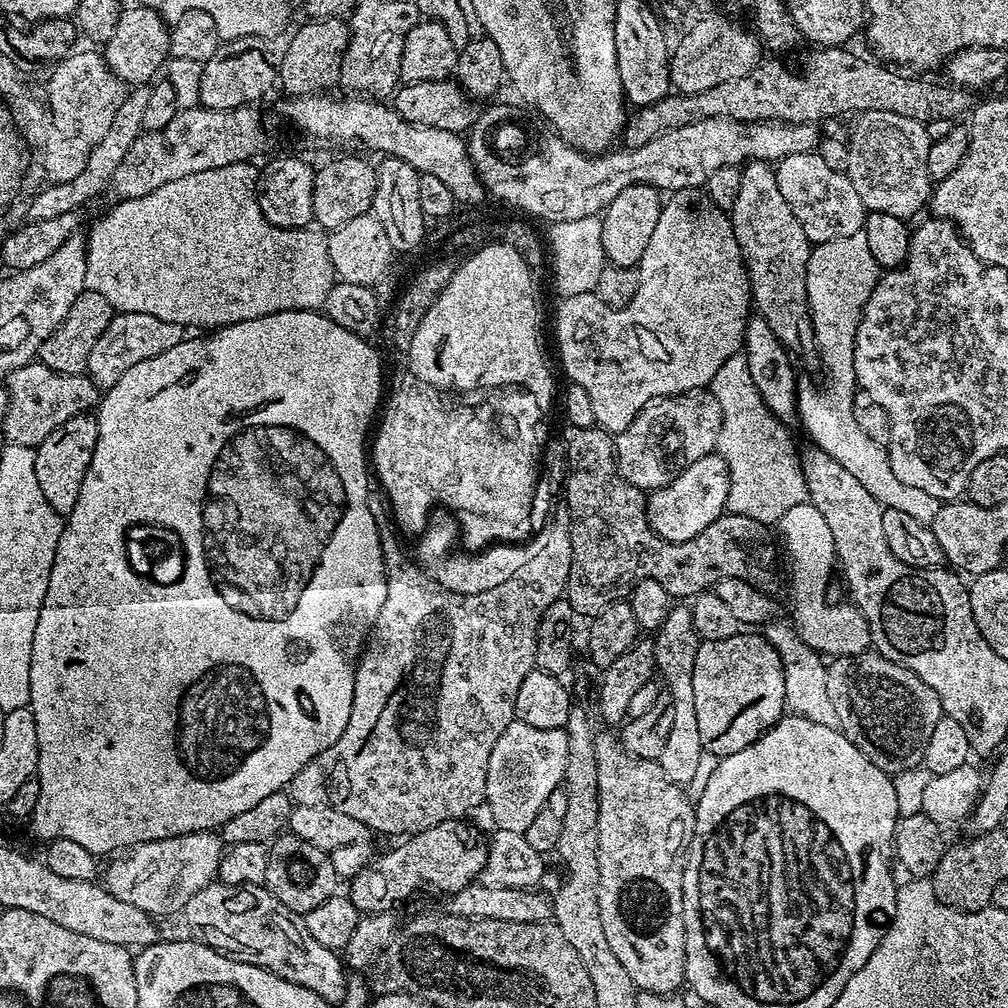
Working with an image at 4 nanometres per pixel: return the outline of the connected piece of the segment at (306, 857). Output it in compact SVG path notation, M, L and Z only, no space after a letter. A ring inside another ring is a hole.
M281 834L271 841L268 849L270 867L266 870L264 884L290 910L298 913L314 910L314 906L322 906L326 898L337 895L338 877L332 857L318 846L306 842L306 838L298 838L291 834Z

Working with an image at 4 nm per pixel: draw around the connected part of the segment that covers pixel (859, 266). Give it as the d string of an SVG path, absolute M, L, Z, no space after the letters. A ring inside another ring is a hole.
M864 231L855 232L850 234L846 238L834 238L834 242L822 242L815 245L812 250L812 256L808 259L808 278L806 280L806 286L808 290L808 304L812 308L812 322L816 325L816 334L818 337L819 347L824 348L824 364L828 367L828 389L823 392L820 388L804 388L801 387L798 392L798 420L804 423L806 431L812 435L811 443L815 447L820 448L826 454L830 454L836 461L842 466L846 466L846 470L850 470L850 474L854 474L858 478L858 482L862 482L862 486L866 486L866 490L870 490L870 494L874 494L874 498L884 508L893 508L894 510L902 510L902 514L910 514L910 518L918 518L918 522L923 524L932 525L934 518L941 510L942 502L938 498L934 498L934 494L926 494L923 490L918 490L914 486L906 486L906 482L901 482L898 479L898 474L894 474L894 466L890 466L890 458L888 457L887 447L878 442L870 442L870 438L866 438L866 434L862 434L862 430L858 430L858 422L854 422L854 414L852 413L852 396L858 390L856 382L856 375L854 374L854 344L856 342L856 335L858 334L858 326L860 325L860 316L864 313L864 307L866 306L868 299L870 298L872 291L876 286L878 279L878 265L874 254L870 250L870 242L866 242L866 234Z

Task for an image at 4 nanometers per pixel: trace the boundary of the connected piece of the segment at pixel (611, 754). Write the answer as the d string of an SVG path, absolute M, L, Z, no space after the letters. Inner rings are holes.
M601 731L596 737L595 757L598 758L598 770L600 771L600 813L598 814L598 910L602 914L602 930L606 930L606 939L610 942L610 950L614 950L614 955L618 957L618 962L622 962L622 967L626 970L626 974L630 974L630 978L635 982L640 992L653 992L659 996L670 996L679 993L685 987L684 963L686 962L686 934L684 933L684 911L682 910L682 882L684 881L684 868L688 865L688 852L692 849L692 839L696 833L696 805L689 798L687 791L681 785L676 784L666 776L666 770L662 770L659 760L647 760L646 758L638 758L634 754L630 754L621 744L619 735Z

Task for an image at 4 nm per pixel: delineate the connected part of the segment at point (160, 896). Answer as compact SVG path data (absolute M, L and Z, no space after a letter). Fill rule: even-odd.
M212 830L151 840L116 858L121 860L105 870L102 883L114 898L122 898L122 902L130 902L130 906L138 906L138 910L146 910L154 918L172 916L175 912L177 915L183 913L198 890L217 879L216 871L225 851L223 839Z

